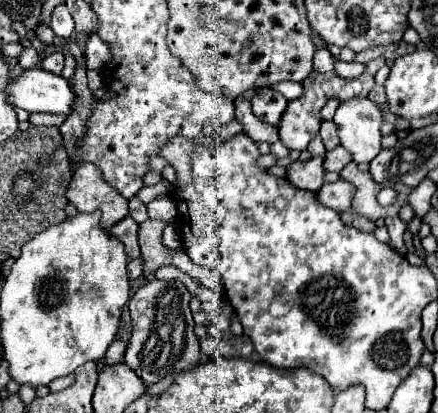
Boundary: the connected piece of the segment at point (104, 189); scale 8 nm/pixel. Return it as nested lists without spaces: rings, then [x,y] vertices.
[[[80,164],[74,172],[66,198],[78,208],[78,212],[102,210],[102,228],[112,228],[124,216],[128,216],[128,200],[120,196],[114,186],[104,182],[102,172],[94,164]]]

